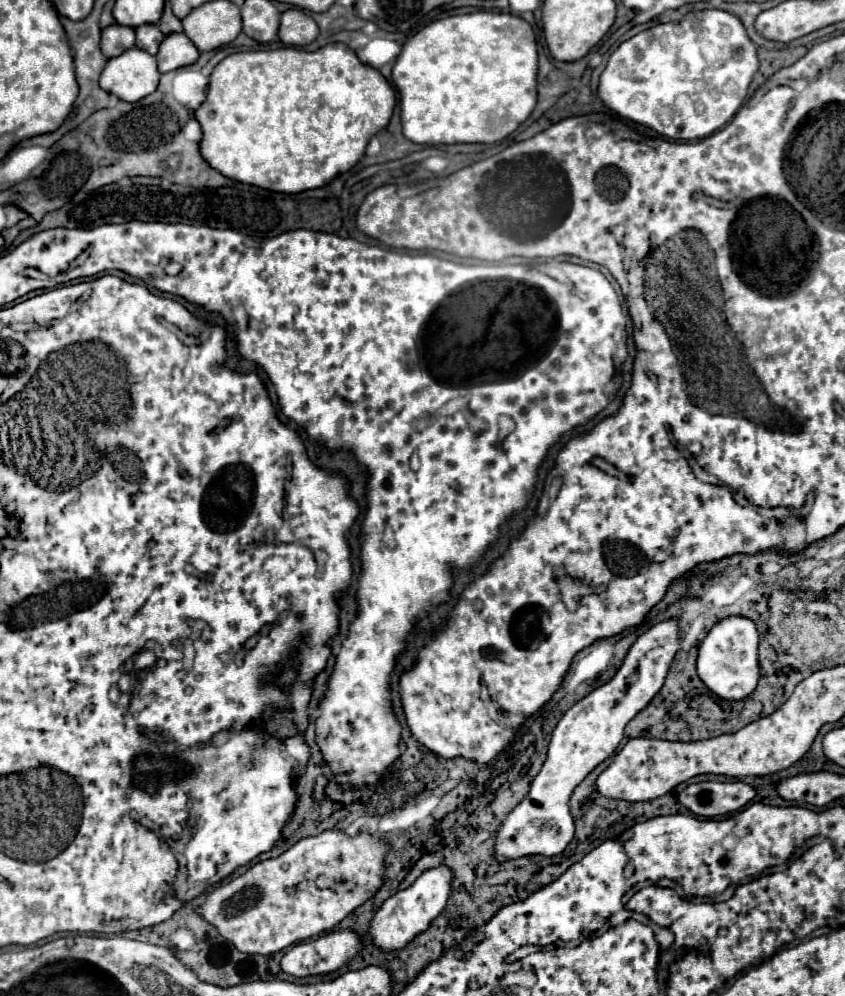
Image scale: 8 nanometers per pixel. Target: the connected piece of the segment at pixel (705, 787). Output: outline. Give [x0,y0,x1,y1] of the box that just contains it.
[678,782,756,818]

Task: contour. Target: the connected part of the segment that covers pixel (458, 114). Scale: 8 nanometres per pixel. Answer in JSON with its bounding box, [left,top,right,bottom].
[392,12,538,144]

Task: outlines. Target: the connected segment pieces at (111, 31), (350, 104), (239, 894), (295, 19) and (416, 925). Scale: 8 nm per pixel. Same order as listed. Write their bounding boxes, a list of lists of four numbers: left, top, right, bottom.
[[100,24,136,58],[196,44,396,194],[196,830,386,954],[278,8,318,46],[370,866,452,950]]

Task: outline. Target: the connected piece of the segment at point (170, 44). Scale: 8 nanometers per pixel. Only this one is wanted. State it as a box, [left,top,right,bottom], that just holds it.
[158,34,200,72]

